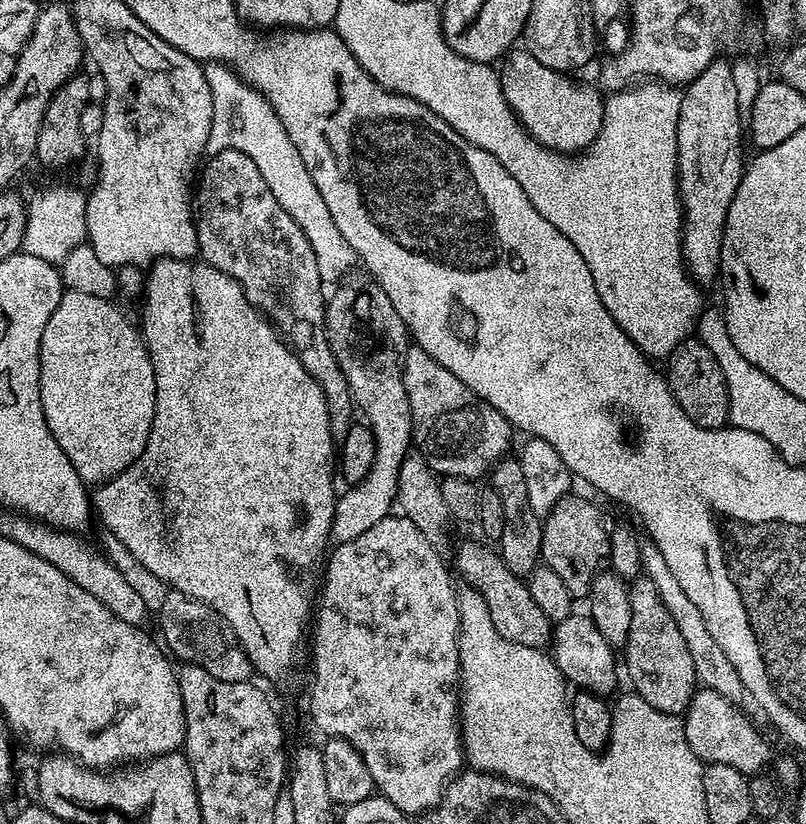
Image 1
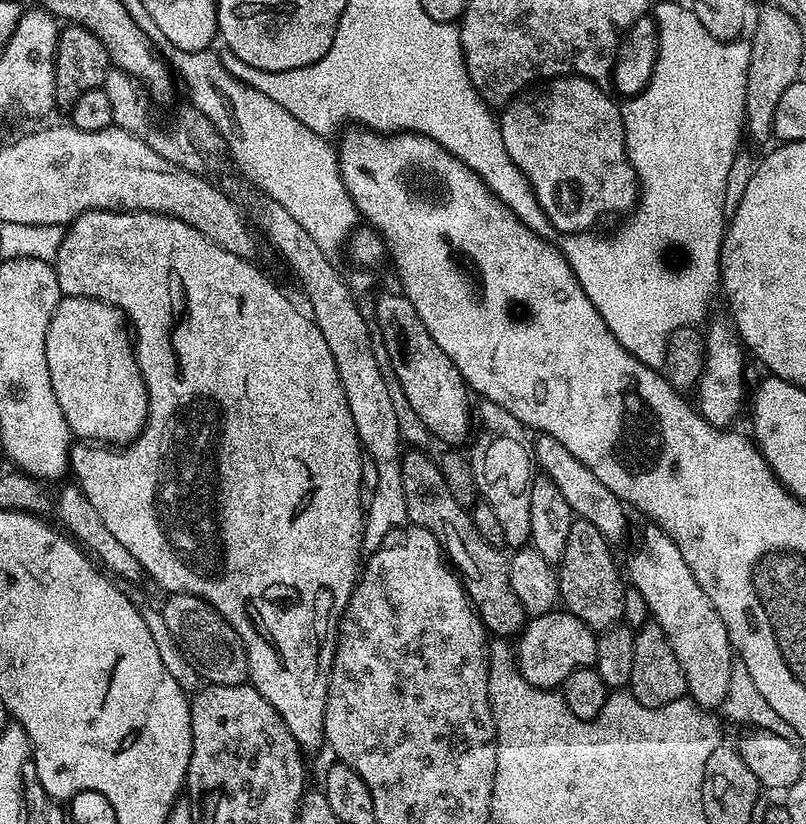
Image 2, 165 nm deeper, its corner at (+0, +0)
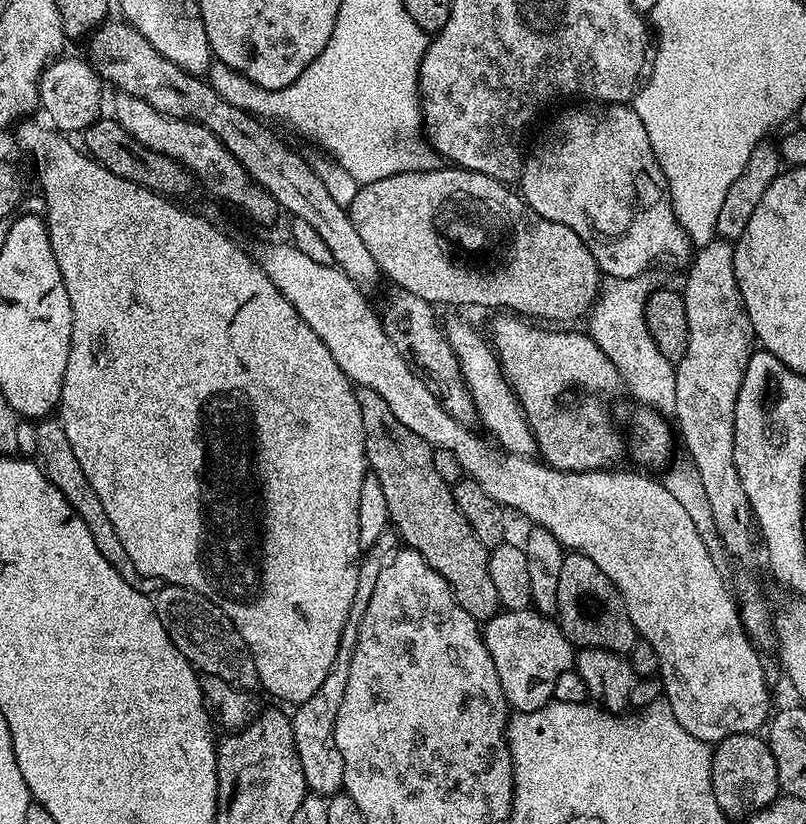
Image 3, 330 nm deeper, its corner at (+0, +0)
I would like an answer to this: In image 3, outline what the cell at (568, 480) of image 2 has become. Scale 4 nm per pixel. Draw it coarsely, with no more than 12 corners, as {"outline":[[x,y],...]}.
{"outline":[[460,316],[444,337],[503,451],[535,457],[536,439],[487,339]]}

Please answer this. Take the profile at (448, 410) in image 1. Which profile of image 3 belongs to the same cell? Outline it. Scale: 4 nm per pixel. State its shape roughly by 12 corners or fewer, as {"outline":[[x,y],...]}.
{"outline":[[122,20],[89,33],[103,81],[206,126],[332,263],[381,283],[347,207],[267,123]]}

